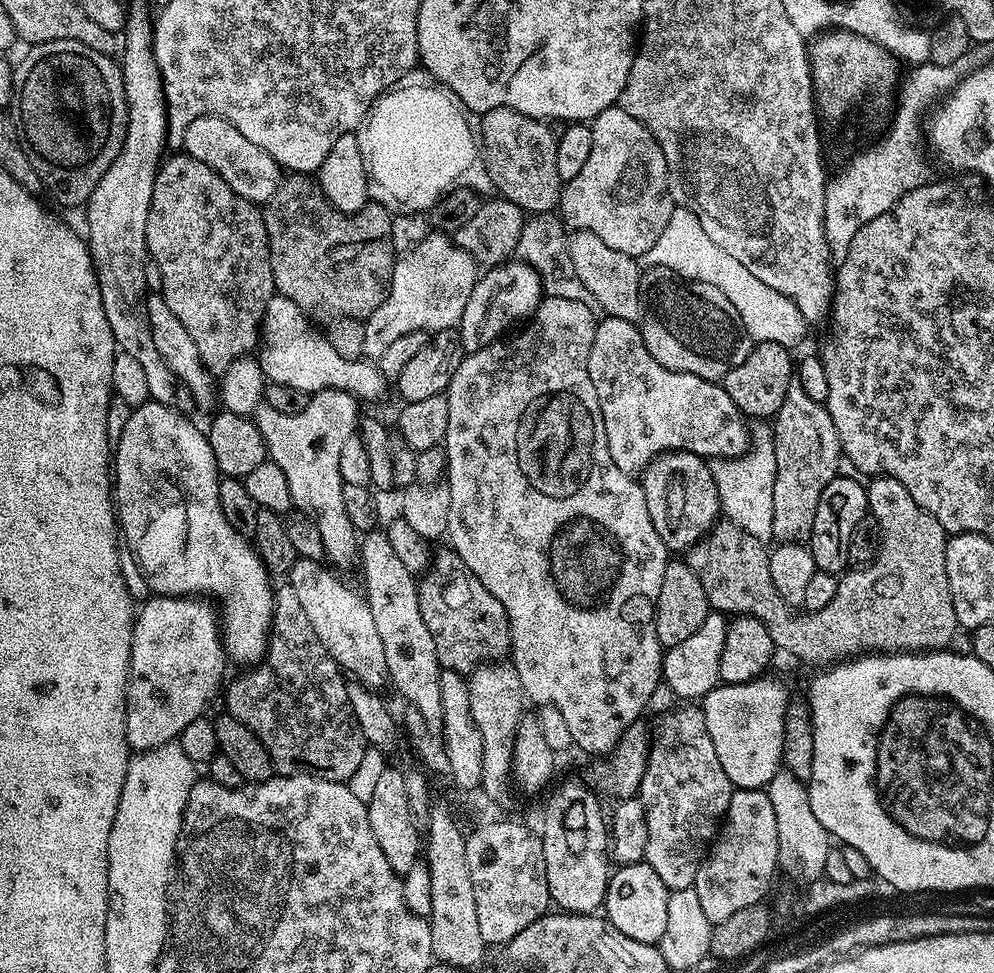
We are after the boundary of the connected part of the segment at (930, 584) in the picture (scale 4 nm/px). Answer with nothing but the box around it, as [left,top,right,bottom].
[686,476,958,666]

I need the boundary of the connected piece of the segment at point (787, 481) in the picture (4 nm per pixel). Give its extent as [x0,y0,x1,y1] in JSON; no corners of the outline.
[770,382,841,544]

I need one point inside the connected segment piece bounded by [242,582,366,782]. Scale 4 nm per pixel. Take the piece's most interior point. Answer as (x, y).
(296, 700)

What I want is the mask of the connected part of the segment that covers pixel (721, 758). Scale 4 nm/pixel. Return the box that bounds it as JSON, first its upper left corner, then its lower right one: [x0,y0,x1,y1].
[702,678,790,789]

